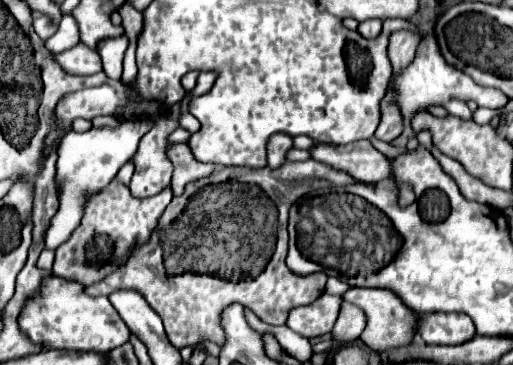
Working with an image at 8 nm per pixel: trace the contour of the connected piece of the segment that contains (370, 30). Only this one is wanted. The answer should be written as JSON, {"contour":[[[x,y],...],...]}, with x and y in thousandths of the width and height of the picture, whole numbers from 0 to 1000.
{"contour":[[[741,55],[706,60],[706,66],[698,71],[698,88],[702,88],[710,104],[733,104],[733,99],[741,99],[741,88],[745,88],[745,60],[741,60]]]}

